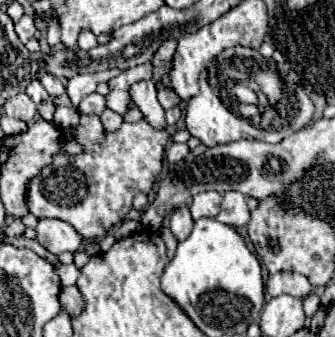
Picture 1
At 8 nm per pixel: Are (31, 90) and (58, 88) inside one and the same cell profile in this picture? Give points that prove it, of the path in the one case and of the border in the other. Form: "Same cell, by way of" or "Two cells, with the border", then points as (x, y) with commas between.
Two cells, with the border (38, 78), (40, 80), (40, 83), (42, 83), (42, 85), (44, 86), (44, 89), (46, 89), (46, 91), (51, 95), (52, 99)

